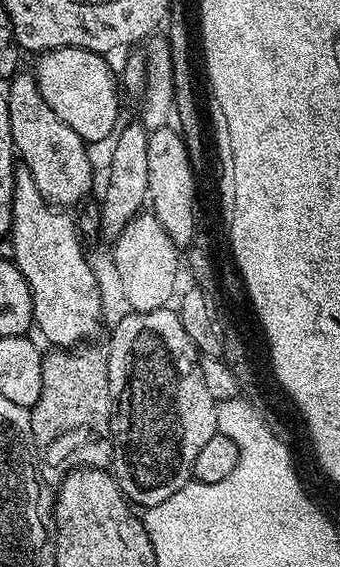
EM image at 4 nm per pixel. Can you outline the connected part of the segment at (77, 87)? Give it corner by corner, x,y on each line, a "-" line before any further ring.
51,48
43,51
37,60
38,65
32,68
32,75
36,78
44,102
48,102
48,106
56,110
56,118
60,118
60,122
72,126
72,130
76,130
76,134
80,134
80,138
87,142
106,138
112,133
113,128
120,122
118,116
120,80
116,72
110,69
110,64
106,61
109,59
103,53
89,52
83,48

